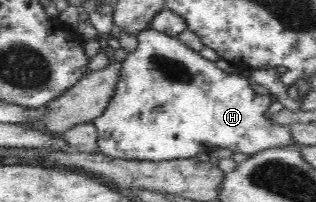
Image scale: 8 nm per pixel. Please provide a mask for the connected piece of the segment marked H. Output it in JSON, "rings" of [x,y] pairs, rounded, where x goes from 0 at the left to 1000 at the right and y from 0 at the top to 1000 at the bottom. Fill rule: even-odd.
{"rings":[[[478,144],[456,149],[437,168],[440,223],[434,243],[405,267],[396,302],[380,312],[377,381],[364,401],[364,441],[354,446],[351,480],[342,485],[339,520],[326,559],[304,579],[291,609],[310,653],[310,733],[329,772],[345,772],[358,792],[459,792],[506,802],[516,792],[566,792],[576,782],[623,782],[630,757],[661,757],[690,728],[712,728],[731,738],[741,757],[775,757],[785,772],[804,772],[832,752],[858,743],[915,738],[921,723],[946,723],[934,693],[934,663],[921,634],[896,634],[883,609],[858,609],[851,574],[851,530],[867,490],[851,470],[826,470],[807,460],[788,391],[753,371],[753,351],[741,361],[712,361],[680,322],[680,312],[658,302],[636,282],[630,257],[608,252],[604,238],[579,223],[563,203],[560,183],[541,183],[481,153]]]}

